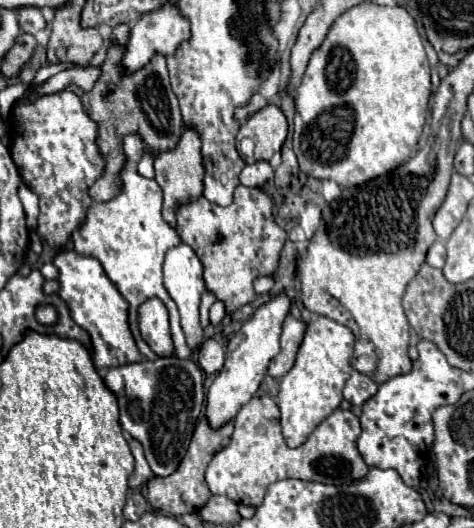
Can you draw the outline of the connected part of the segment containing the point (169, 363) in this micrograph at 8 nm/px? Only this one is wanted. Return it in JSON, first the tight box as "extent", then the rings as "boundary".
{"extent":[104,356,204,478],"boundary":[[[174,356],[158,358],[158,360],[142,360],[136,364],[124,364],[110,368],[104,376],[106,388],[116,396],[120,408],[120,426],[128,432],[134,440],[138,440],[144,448],[144,456],[158,478],[166,478],[176,472],[176,466],[184,458],[188,450],[188,442],[196,428],[196,422],[202,412],[204,392],[202,392],[202,372],[192,360],[178,360]]]}

